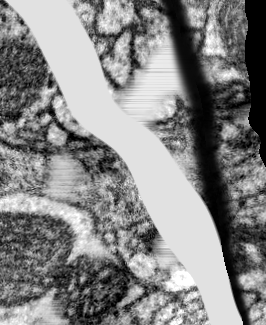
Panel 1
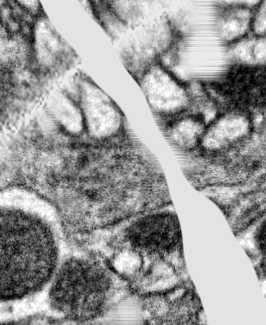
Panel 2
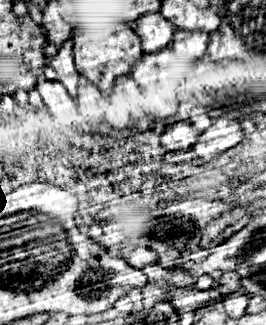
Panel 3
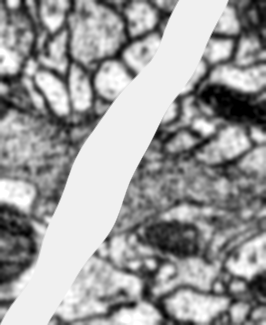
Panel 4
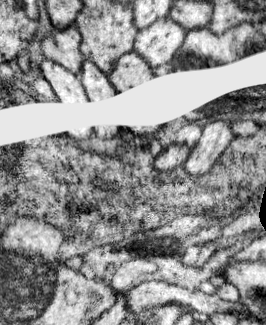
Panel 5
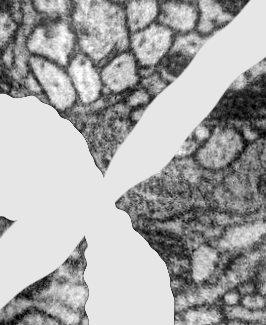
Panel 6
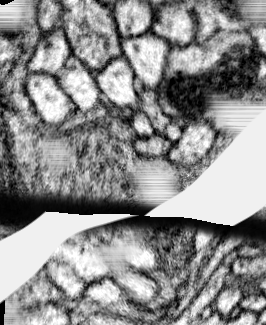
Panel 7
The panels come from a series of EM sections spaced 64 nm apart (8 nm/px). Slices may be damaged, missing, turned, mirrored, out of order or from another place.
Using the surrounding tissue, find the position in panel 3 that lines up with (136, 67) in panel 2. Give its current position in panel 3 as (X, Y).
(110, 85)

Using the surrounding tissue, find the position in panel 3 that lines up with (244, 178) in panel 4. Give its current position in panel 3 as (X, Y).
(234, 166)

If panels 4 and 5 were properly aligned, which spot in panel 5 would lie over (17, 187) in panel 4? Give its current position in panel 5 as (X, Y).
(46, 225)

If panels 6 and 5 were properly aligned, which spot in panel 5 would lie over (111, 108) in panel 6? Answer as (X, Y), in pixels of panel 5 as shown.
(131, 150)

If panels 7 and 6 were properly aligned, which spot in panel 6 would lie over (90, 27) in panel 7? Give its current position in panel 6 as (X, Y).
(98, 22)

